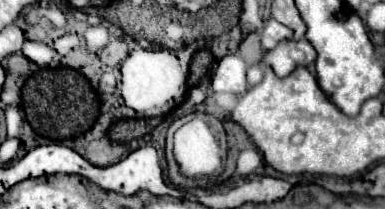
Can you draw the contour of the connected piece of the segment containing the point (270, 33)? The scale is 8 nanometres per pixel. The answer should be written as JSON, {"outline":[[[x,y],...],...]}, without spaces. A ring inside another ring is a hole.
{"outline":[[[269,19],[265,29],[263,29],[263,35],[261,35],[261,45],[263,49],[273,49],[279,41],[285,41],[285,39],[293,39],[293,33],[291,29],[287,29],[285,25],[277,23],[275,19]]]}

